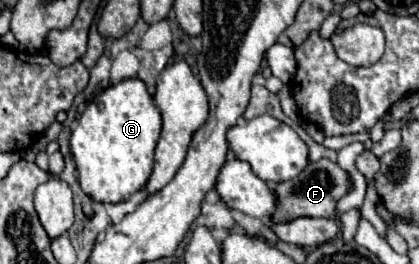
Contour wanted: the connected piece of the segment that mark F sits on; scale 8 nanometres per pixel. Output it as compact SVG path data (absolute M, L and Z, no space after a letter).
M318 160L318 162L310 162L294 180L270 184L270 188L276 196L276 212L272 216L274 222L292 222L302 216L338 218L334 206L348 192L348 176L336 162Z

